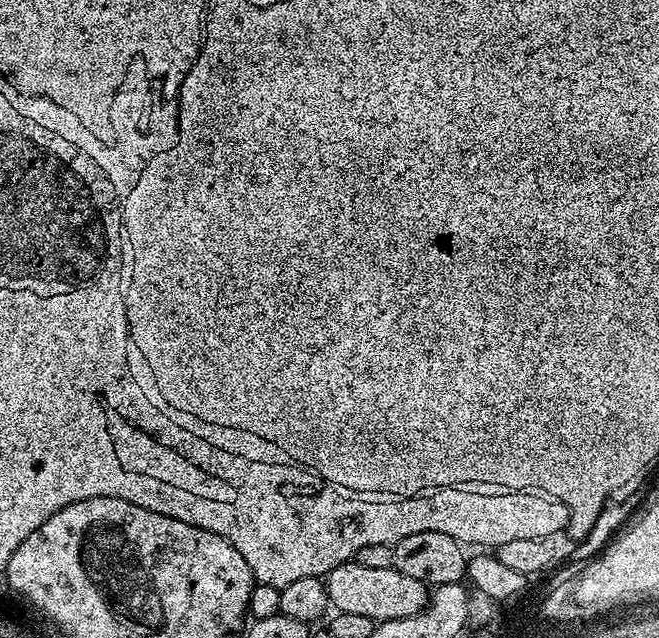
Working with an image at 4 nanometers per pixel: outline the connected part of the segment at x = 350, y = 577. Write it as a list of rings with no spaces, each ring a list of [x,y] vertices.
[[[355,562],[343,564],[335,568],[333,572],[329,572],[326,577],[329,605],[337,613],[363,614],[365,618],[370,618],[377,622],[381,620],[410,618],[414,614],[424,611],[430,603],[430,588],[427,588],[418,577],[411,576],[410,573],[411,571],[401,570],[397,567],[378,570],[374,566],[362,566]]]

